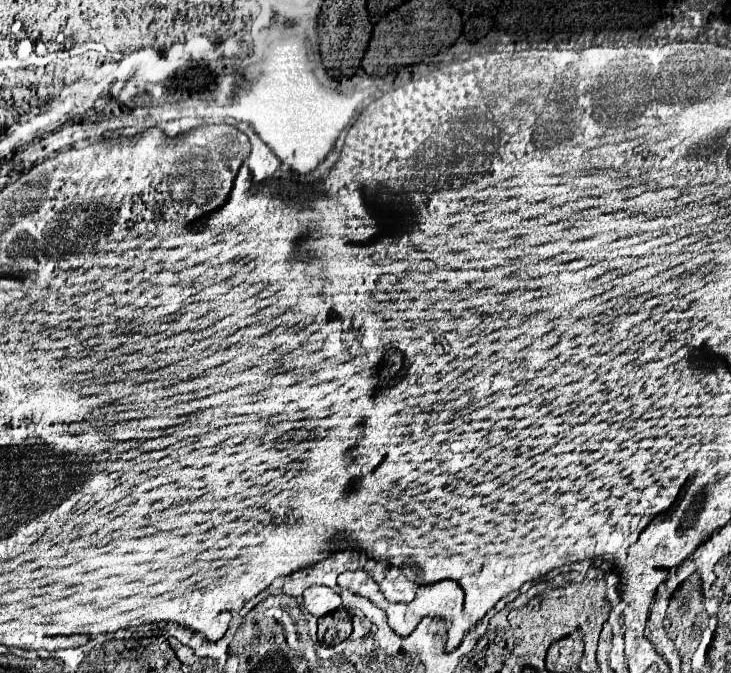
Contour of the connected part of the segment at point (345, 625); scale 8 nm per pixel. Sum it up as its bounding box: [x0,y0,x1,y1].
[318,609,352,645]

